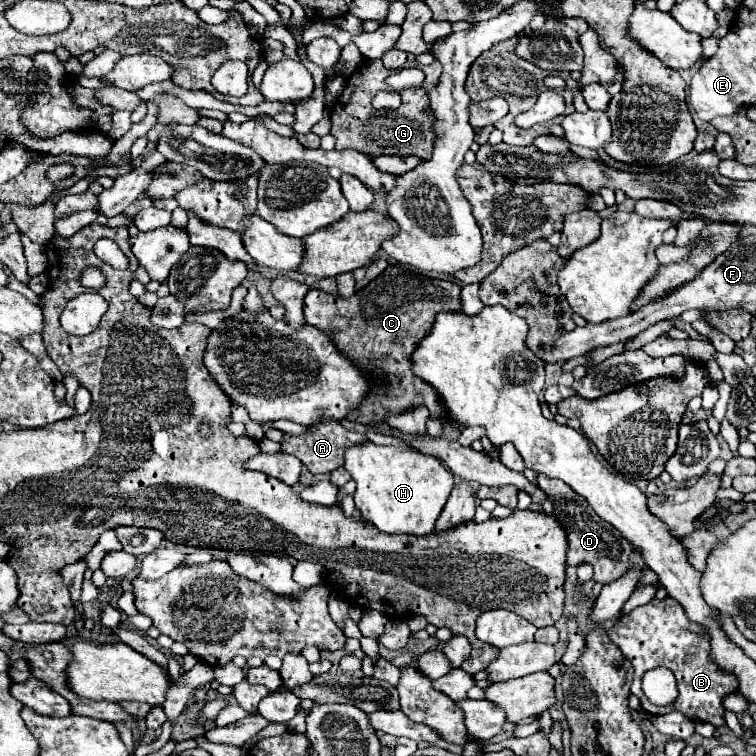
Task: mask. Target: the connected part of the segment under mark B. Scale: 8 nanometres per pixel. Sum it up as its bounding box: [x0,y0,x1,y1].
[609,598,737,726]

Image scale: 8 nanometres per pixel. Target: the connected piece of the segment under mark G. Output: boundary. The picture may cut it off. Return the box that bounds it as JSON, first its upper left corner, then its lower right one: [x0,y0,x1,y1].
[331,60,441,160]

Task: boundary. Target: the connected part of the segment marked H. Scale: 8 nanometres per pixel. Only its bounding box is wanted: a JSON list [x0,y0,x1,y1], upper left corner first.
[345,442,453,536]

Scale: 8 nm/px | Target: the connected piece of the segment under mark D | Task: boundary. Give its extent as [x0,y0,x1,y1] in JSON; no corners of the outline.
[537,474,631,584]

